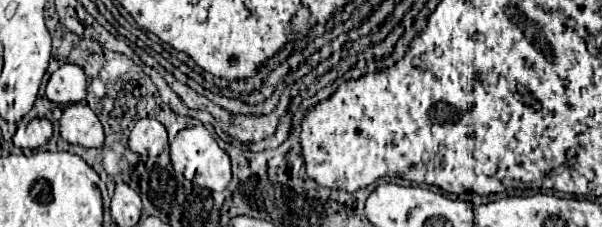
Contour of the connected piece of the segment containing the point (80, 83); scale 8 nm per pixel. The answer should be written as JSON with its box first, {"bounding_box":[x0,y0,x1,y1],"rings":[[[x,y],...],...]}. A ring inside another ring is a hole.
{"bounding_box":[46,65,86,105],"rings":[[[62,65],[46,85],[46,97],[56,105],[80,103],[86,97],[86,75],[78,65]]]}

